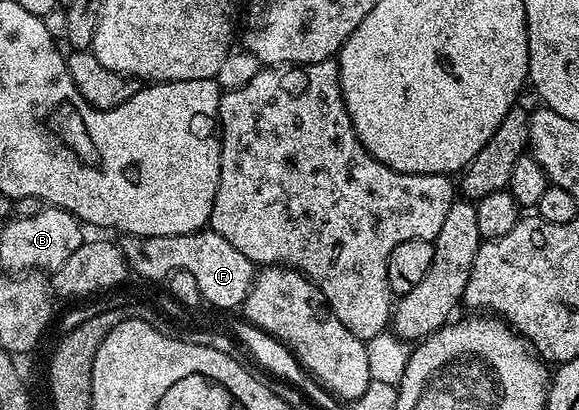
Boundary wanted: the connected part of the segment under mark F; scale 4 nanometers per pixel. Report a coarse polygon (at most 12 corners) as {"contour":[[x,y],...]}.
{"contour":[[212,230],[125,236],[134,277],[187,270],[202,301],[240,309],[253,261]]}

